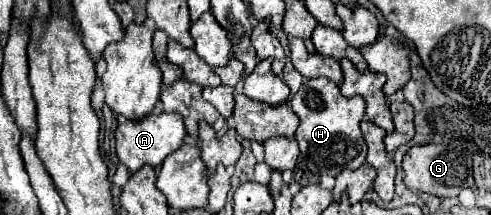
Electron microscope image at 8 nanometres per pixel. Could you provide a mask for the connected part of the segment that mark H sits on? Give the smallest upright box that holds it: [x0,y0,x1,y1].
[290,78,366,176]

